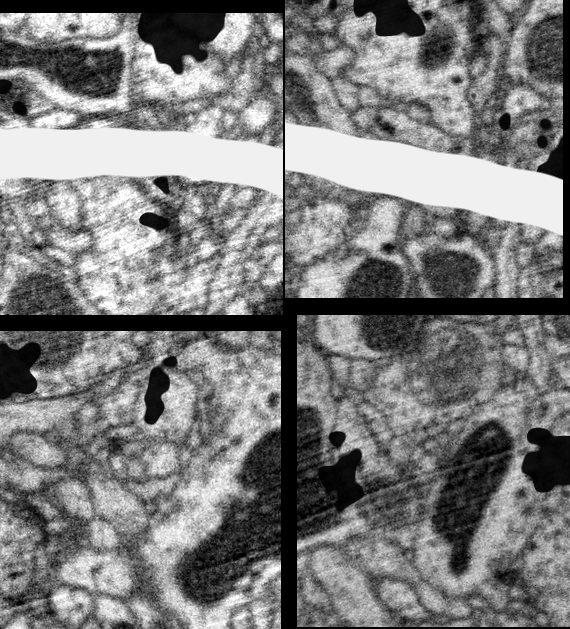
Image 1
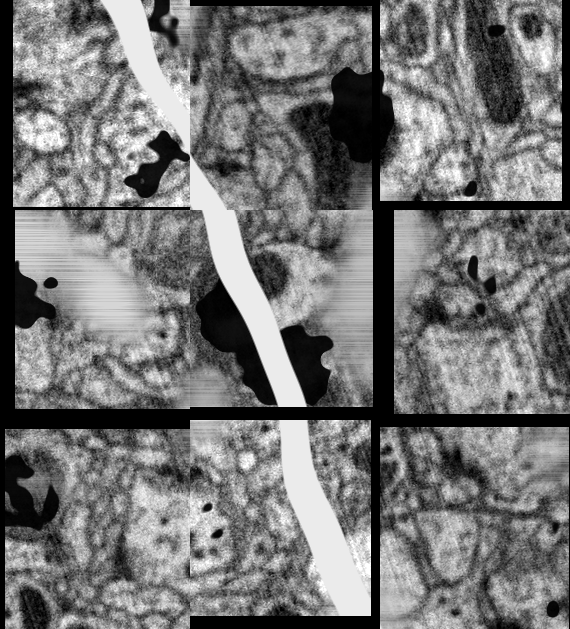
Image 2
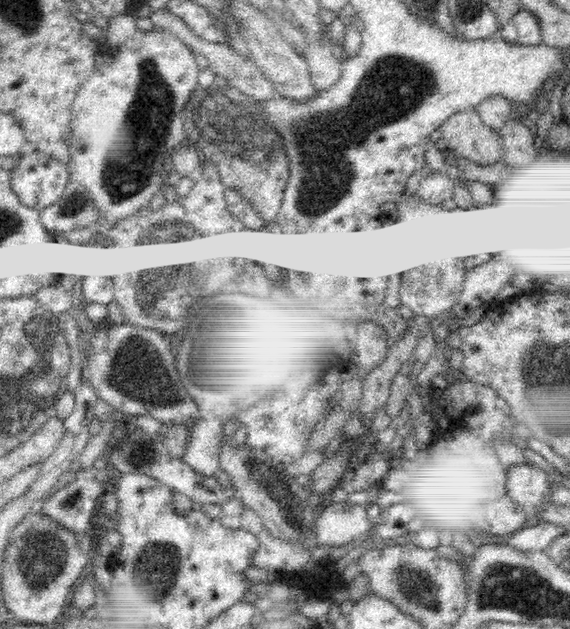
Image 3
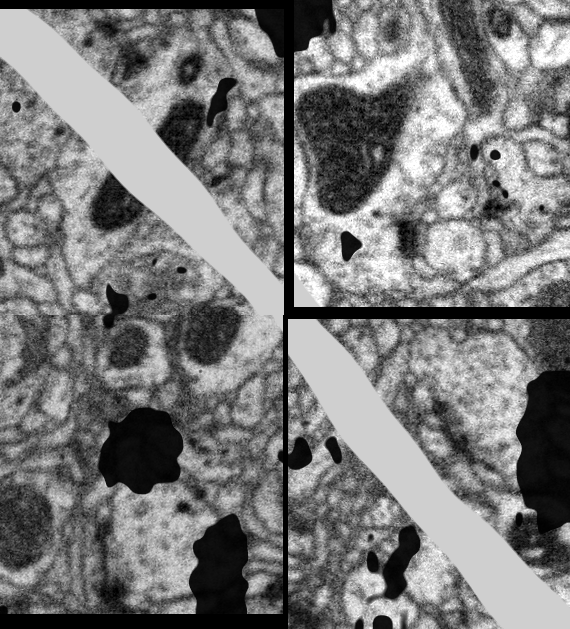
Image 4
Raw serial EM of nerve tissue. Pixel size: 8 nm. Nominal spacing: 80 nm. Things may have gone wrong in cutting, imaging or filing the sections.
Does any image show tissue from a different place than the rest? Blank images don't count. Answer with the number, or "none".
none

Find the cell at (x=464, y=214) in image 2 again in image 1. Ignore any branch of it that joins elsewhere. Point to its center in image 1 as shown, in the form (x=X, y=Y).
(x=160, y=458)

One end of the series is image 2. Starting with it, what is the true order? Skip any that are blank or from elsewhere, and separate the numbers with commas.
2, 4, 1, 3

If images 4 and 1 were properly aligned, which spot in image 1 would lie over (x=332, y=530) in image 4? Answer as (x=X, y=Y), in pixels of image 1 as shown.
(x=261, y=100)

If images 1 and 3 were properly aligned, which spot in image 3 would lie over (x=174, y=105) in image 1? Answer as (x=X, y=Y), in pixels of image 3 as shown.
(x=429, y=541)

